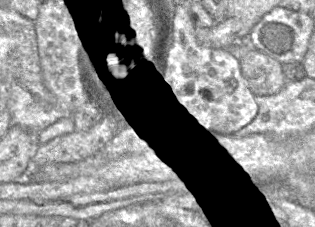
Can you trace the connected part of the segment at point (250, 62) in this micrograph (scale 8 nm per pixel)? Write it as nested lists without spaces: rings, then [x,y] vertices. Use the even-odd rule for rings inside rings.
[[[250,50],[239,63],[242,76],[254,96],[275,95],[284,87],[282,64],[265,54]]]

